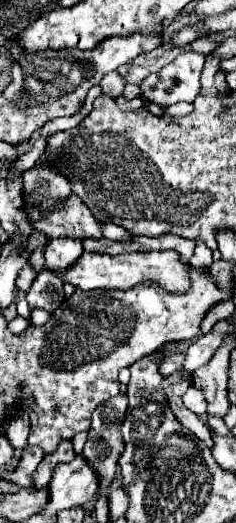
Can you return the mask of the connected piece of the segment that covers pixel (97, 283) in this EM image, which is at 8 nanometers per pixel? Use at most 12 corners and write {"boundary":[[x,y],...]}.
{"boundary":[[178,251],[84,253],[56,273],[82,291],[154,281],[190,291]]}

